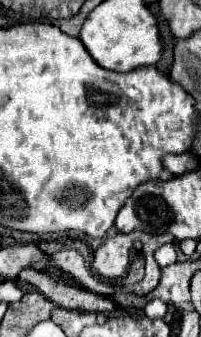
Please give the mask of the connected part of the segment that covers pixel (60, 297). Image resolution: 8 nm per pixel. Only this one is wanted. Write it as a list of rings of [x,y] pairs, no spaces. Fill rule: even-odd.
[[[25,268],[19,274],[19,280],[23,284],[35,286],[37,292],[47,296],[51,302],[55,302],[61,308],[73,308],[73,310],[81,310],[81,312],[103,312],[103,314],[109,314],[115,310],[115,304],[111,298],[101,296],[101,294],[93,294],[85,288],[59,284],[57,280],[49,278],[43,272],[37,272],[33,268]]]

